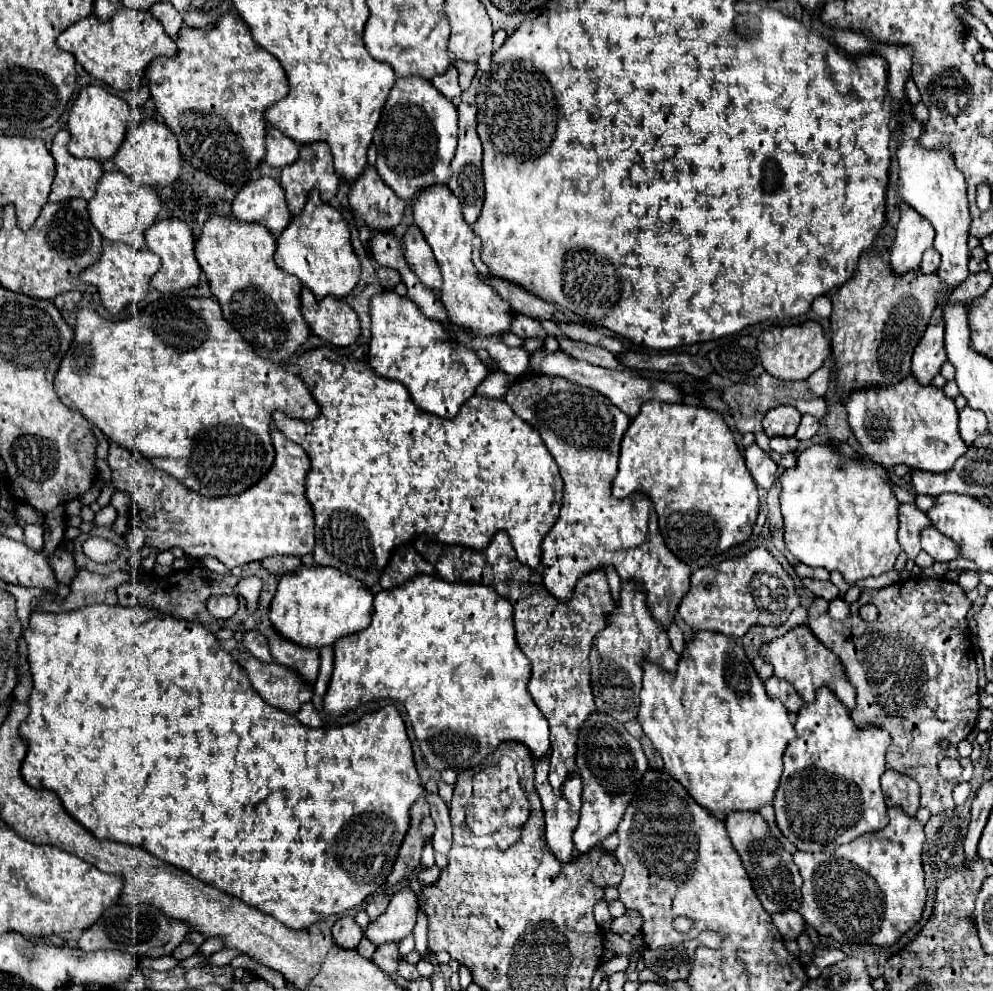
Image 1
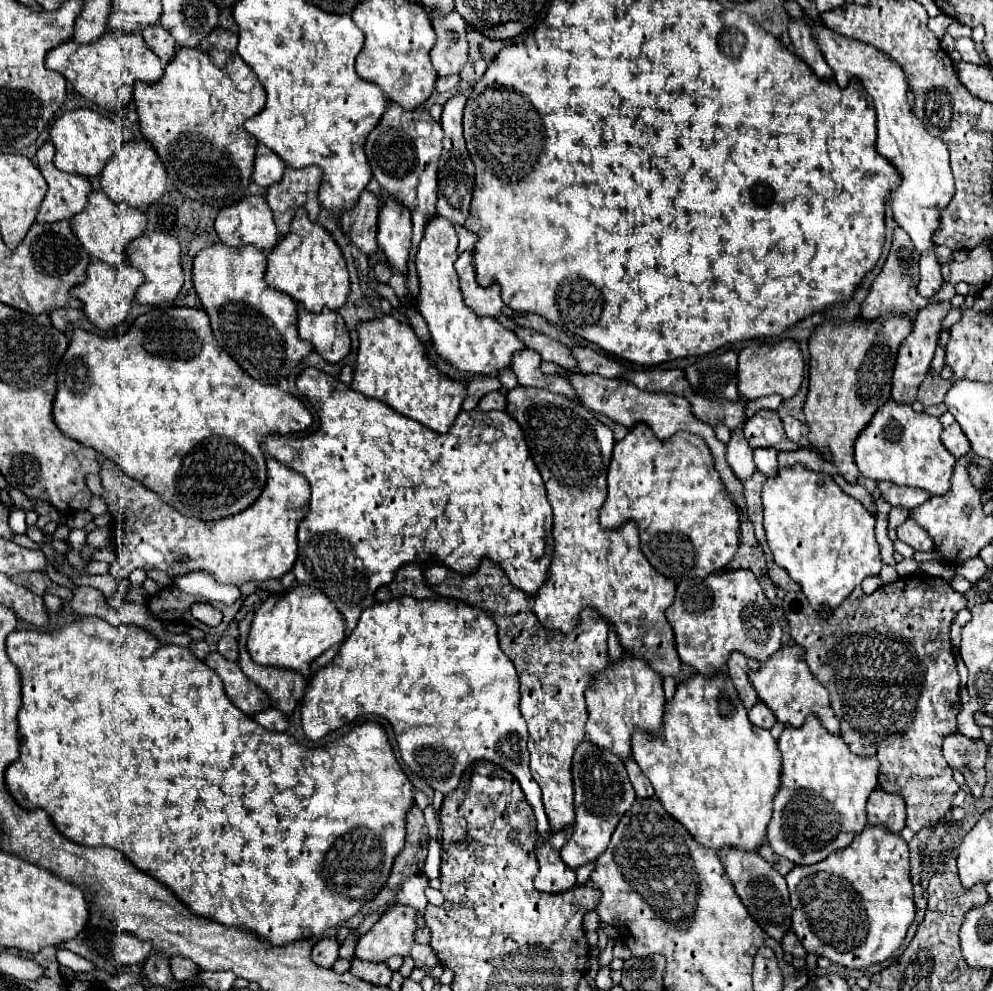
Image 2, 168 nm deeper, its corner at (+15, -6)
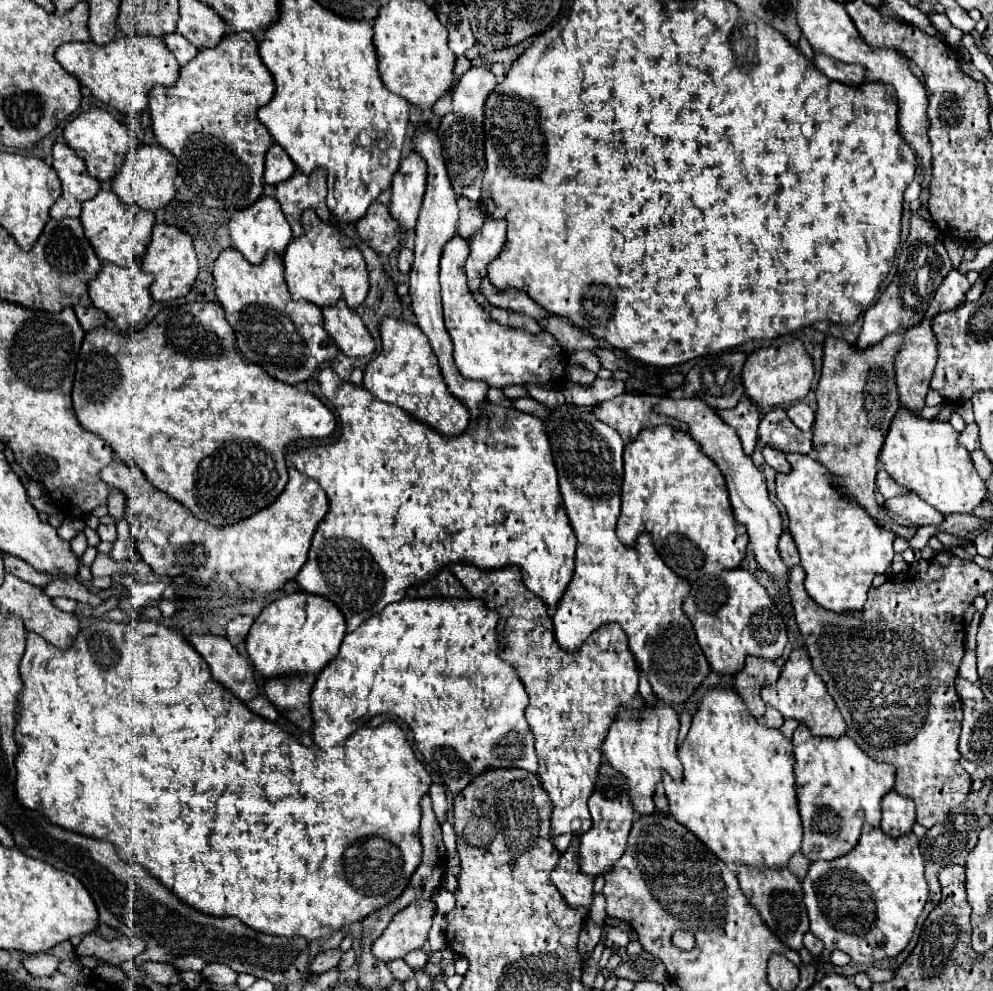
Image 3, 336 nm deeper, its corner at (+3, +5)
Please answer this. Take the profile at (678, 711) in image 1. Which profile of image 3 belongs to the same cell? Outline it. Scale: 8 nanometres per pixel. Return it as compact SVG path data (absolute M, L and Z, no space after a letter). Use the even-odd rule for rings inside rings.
M713 687L709 689L703 699L699 701L699 707L693 715L691 721L691 729L685 737L685 741L679 745L677 755L683 763L683 779L677 783L675 779L671 779L667 773L663 775L663 785L665 785L665 793L669 799L669 811L671 815L681 821L685 827L693 829L693 833L711 849L711 853L715 853L721 861L725 861L729 867L737 865L737 863L745 863L745 865L757 865L757 867L785 867L787 861L791 859L793 853L797 853L801 849L801 819L799 819L799 809L797 809L797 787L795 787L795 755L793 755L793 745L791 739L783 737L779 729L769 729L765 725L759 725L757 719L749 713L749 709L745 707L745 703L741 701L741 697L735 693L735 689L731 687Z

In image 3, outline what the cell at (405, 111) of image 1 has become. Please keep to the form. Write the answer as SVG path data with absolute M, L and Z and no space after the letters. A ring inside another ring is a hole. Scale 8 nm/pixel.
M425 123L415 125L415 133L411 139L413 151L417 155L421 155L427 163L427 191L425 191L425 203L421 207L419 213L419 221L415 227L415 259L409 271L409 295L411 295L411 307L413 313L417 317L417 325L421 327L421 331L427 335L437 359L439 359L439 367L443 373L443 379L449 387L449 391L453 391L455 397L459 397L461 401L465 401L467 409L471 409L471 417L475 419L479 415L479 403L485 401L487 395L487 385L485 381L473 381L467 377L461 377L461 373L457 373L457 367L453 365L453 345L451 345L451 337L445 329L443 323L443 309L441 309L441 295L439 295L439 255L441 249L445 245L445 241L449 241L449 237L453 237L457 233L457 203L455 203L455 193L453 187L449 183L449 175L447 175L447 167L443 161L443 147L441 141L437 137L437 129L429 129Z

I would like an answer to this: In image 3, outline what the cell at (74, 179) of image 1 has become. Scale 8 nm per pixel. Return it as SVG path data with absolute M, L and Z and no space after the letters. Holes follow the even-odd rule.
M67 143L53 145L53 169L61 179L63 193L51 207L51 217L79 217L81 203L91 199L101 189L99 181L87 173L85 161L77 157Z

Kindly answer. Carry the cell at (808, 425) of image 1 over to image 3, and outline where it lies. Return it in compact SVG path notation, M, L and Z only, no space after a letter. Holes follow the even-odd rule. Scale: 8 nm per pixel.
M797 403L797 405L789 407L789 409L787 409L787 415L791 417L791 421L793 421L803 433L809 433L809 431L811 431L815 413L813 413L813 409L811 409L807 403Z

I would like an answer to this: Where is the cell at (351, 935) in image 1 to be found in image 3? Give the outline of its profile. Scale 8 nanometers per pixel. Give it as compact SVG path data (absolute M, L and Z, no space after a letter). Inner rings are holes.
M329 949L329 951L319 953L311 961L311 969L313 969L313 973L325 973L325 971L337 967L339 961L341 961L341 949Z

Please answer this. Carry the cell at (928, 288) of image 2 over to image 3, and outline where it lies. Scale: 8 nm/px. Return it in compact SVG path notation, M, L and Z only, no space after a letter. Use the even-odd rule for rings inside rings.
M957 269L949 271L949 275L939 285L925 317L935 317L941 311L949 311L949 309L955 309L955 307L963 305L965 303L965 293L969 289L971 289L971 283L967 281L965 275L961 275Z

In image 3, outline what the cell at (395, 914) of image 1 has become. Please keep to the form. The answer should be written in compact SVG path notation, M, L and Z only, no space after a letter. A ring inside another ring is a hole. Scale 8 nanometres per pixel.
M417 899L393 917L383 935L371 945L371 953L381 961L403 959L409 951L427 941L435 907L431 901Z

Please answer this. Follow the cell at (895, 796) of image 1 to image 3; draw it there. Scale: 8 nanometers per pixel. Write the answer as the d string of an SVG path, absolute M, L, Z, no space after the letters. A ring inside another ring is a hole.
M889 791L881 801L881 811L883 811L881 829L887 835L899 837L911 831L915 823L915 803L909 797L899 795L897 791Z

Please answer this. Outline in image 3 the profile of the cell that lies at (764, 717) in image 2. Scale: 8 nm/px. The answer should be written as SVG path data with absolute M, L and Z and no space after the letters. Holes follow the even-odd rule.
M767 707L765 715L763 715L763 717L759 717L757 721L759 721L761 725L767 725L767 727L781 727L781 725L783 725L783 715L781 715L781 713L777 713L777 709Z

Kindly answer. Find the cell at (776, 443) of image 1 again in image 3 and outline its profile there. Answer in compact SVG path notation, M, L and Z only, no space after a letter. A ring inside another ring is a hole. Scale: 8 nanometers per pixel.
M763 447L763 457L767 461L767 465L771 465L775 471L779 473L789 473L791 465L787 461L787 455L779 449L771 449L771 447Z

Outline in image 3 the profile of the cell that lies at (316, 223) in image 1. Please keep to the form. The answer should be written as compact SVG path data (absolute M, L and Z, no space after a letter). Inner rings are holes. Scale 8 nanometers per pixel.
M313 211L303 213L301 225L303 235L295 237L283 251L285 283L291 297L295 301L305 299L309 303L315 303L317 307L325 307L335 305L335 301L343 295L349 307L361 305L369 291L369 277L357 245L351 243L351 239L347 239L345 233L335 225L321 221Z

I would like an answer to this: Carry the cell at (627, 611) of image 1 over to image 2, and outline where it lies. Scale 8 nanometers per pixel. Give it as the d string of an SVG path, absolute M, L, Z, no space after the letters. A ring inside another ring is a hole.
M625 652L625 658L617 664L611 664L609 670L603 674L595 676L589 692L585 694L587 698L587 708L589 708L589 720L587 720L587 738L599 746L601 750L609 750L615 756L625 762L631 756L631 736L635 730L641 730L649 736L657 736L661 726L663 726L663 706L665 706L665 696L663 696L663 680L659 674L655 674L643 660L635 660Z

